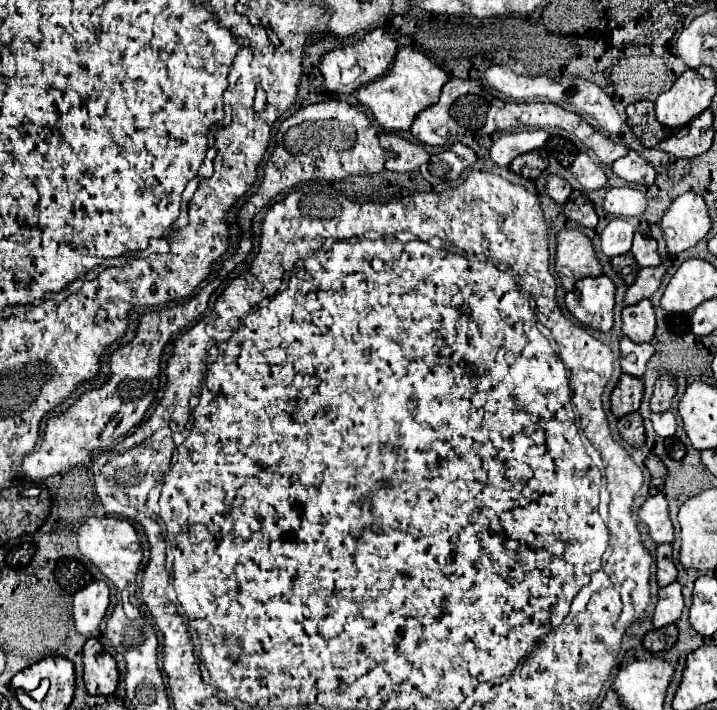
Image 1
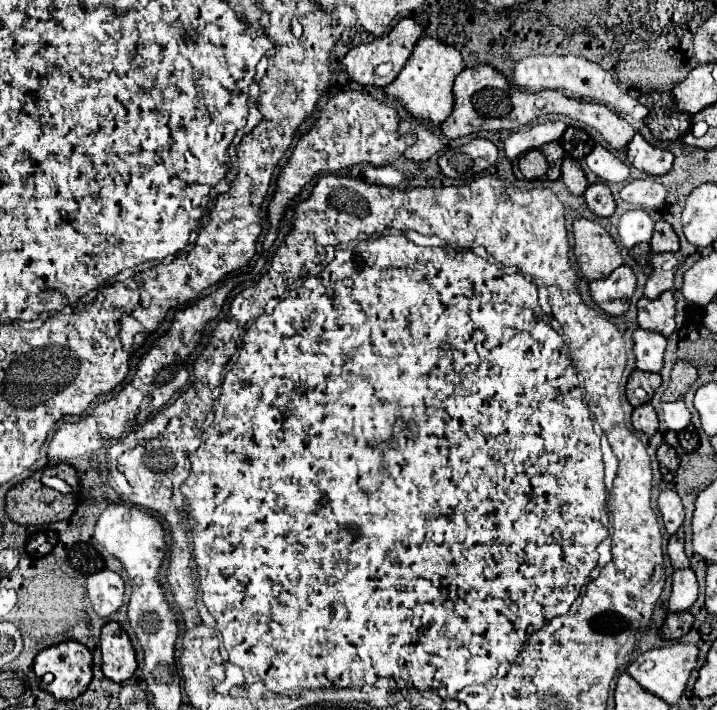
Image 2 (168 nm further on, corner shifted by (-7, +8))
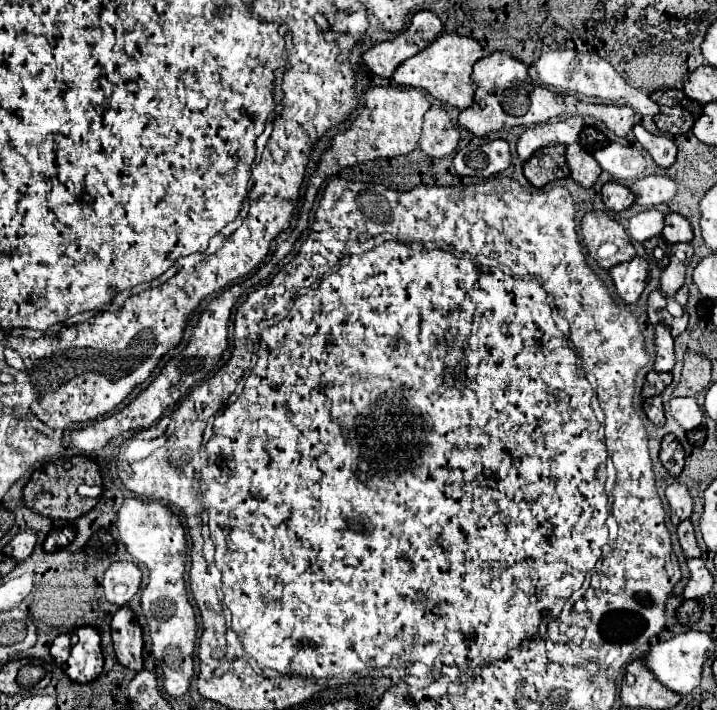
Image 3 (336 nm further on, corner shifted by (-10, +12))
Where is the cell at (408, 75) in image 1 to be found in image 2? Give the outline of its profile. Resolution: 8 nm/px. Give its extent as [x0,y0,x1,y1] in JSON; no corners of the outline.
[384,38,464,124]

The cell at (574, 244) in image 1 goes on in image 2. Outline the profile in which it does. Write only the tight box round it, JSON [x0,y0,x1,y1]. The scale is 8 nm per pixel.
[574,218,624,280]

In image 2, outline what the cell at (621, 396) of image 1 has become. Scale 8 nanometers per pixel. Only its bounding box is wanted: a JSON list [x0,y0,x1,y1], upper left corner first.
[626,370,662,406]

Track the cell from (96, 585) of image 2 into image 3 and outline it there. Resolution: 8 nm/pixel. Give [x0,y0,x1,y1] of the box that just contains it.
[101,562,141,606]

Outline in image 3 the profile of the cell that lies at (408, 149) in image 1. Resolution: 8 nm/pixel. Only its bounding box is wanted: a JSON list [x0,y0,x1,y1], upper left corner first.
[419,108,459,158]

